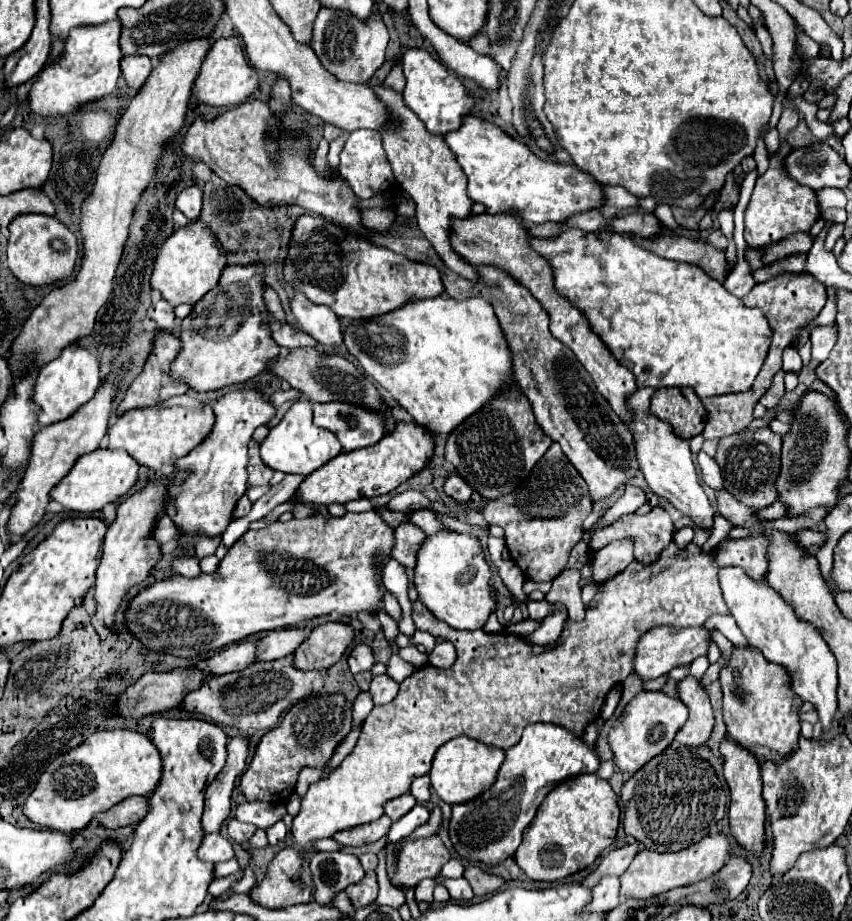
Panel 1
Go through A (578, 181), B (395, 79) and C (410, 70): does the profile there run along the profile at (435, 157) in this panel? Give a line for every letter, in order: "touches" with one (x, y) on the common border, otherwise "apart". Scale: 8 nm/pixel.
A: touches (460, 167)
B: touches (391, 88)
C: touches (419, 118)

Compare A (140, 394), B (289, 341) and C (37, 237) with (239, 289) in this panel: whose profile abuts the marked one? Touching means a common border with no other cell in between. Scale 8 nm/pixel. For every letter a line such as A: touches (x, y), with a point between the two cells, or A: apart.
A: touches (172, 364)
B: touches (275, 340)
C: apart

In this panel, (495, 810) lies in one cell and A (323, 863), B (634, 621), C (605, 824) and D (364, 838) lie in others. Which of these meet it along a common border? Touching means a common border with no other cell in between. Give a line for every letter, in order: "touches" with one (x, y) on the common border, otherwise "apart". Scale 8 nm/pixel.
A: apart
B: touches (546, 723)
C: touches (543, 801)
D: apart

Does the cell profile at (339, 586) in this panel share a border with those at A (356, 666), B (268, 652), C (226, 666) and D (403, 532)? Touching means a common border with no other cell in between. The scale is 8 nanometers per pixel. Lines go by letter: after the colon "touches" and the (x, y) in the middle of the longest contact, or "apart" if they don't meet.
A: apart
B: touches (286, 628)
C: touches (230, 644)
D: touches (394, 543)

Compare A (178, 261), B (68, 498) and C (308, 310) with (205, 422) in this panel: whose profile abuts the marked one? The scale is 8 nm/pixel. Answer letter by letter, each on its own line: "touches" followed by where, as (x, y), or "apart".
A: apart
B: touches (127, 454)
C: apart

